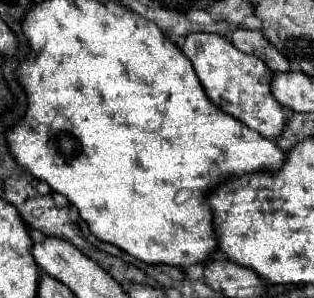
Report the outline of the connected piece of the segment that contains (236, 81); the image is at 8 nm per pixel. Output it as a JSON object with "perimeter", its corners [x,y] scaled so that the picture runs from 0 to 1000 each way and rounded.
{"perimeter":[[[656,107],[599,114],[573,168],[611,208],[669,342],[688,349],[713,383],[745,389],[854,470],[873,470],[904,436],[911,383],[860,309],[866,235],[834,208],[834,195],[809,181],[777,181],[752,168],[713,121]]]}

